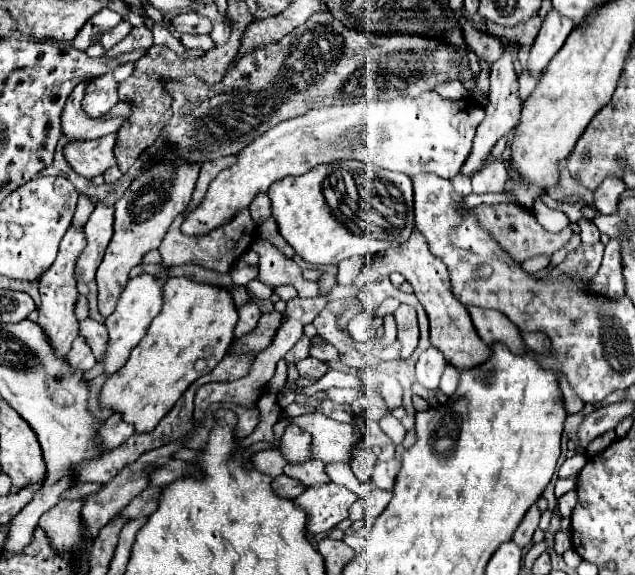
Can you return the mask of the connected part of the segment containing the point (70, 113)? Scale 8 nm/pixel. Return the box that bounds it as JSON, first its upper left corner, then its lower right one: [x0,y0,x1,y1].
[61,81,131,141]

